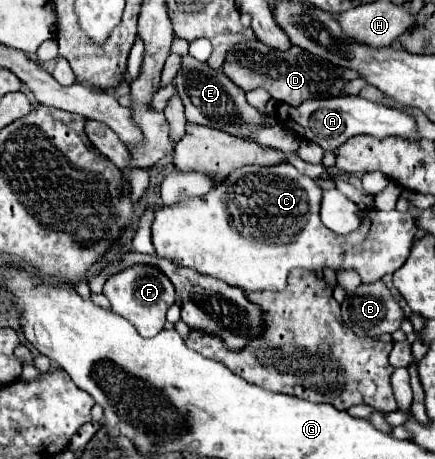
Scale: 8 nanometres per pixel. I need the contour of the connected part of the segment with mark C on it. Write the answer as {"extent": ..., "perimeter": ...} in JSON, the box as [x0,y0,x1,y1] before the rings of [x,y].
{"extent":[152,163,416,293],"perimeter":[[[280,163],[276,167],[240,167],[204,197],[184,199],[174,207],[160,207],[152,223],[152,243],[158,257],[172,259],[172,263],[176,263],[178,267],[196,269],[200,275],[216,277],[248,293],[284,291],[292,269],[304,269],[308,273],[320,273],[326,267],[336,273],[352,269],[360,275],[364,285],[370,285],[380,281],[386,273],[398,271],[406,263],[412,247],[412,237],[416,233],[414,219],[408,211],[400,213],[396,209],[372,209],[370,217],[366,217],[356,231],[348,235],[336,235],[320,221],[320,199],[322,189],[318,187],[318,183],[310,177],[300,175],[290,163]]]}

